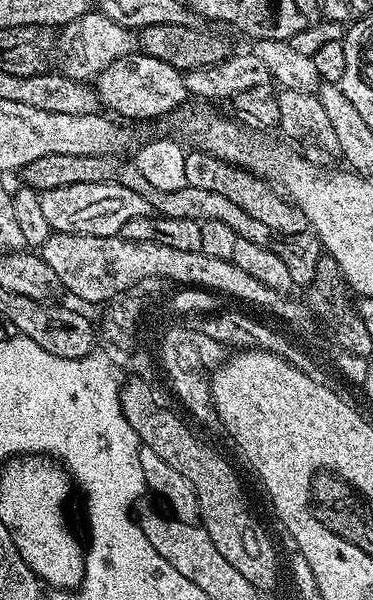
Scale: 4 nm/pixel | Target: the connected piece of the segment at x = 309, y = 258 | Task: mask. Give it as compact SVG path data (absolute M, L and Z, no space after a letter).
M121 154L113 155L49 155L39 157L23 167L20 172L21 182L36 192L48 189L64 189L64 185L92 185L93 183L111 183L112 185L124 185L124 189L132 189L132 193L140 193L144 201L150 203L150 211L164 217L176 217L187 219L202 224L204 221L220 221L229 225L232 233L236 233L244 241L252 241L255 245L264 245L264 249L272 249L280 261L288 269L295 288L305 289L316 277L316 261L320 261L323 255L322 243L313 231L297 231L291 235L283 235L281 231L268 229L261 221L252 217L240 205L228 201L228 197L221 193L212 193L208 189L196 189L185 187L184 189L172 189L168 193L165 189L155 189L153 185L140 174L140 169L129 159L121 159Z

